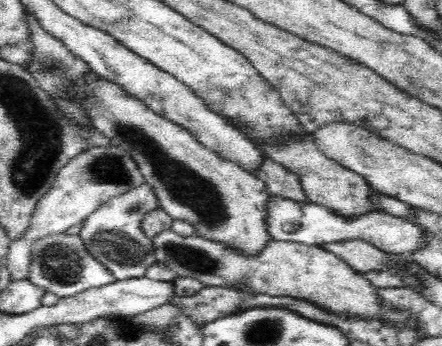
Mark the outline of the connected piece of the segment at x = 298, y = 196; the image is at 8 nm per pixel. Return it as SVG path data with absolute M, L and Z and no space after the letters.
M263 159L263 163L261 163L261 167L255 171L255 175L257 175L261 181L265 182L270 195L286 197L297 203L310 201L307 194L303 191L299 176L271 159Z

